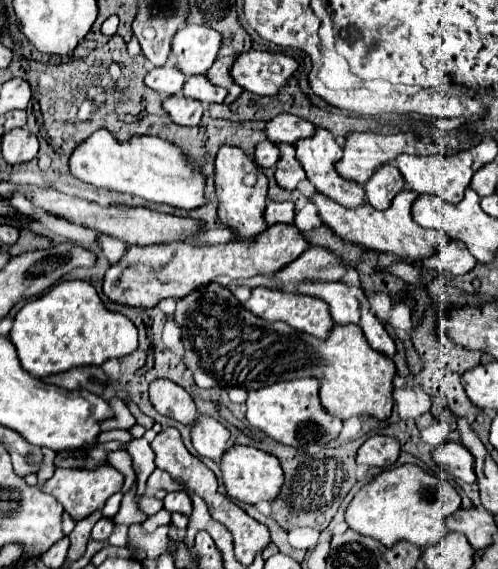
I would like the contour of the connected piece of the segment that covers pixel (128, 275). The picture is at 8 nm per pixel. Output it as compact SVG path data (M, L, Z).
M268 226L254 240L234 240L228 244L200 246L188 242L166 242L150 246L128 246L118 264L110 266L104 276L102 290L110 302L132 308L154 308L164 298L180 300L192 290L200 290L214 282L214 276L252 278L258 274L272 276L286 264L298 258L308 248L308 242L296 226Z

